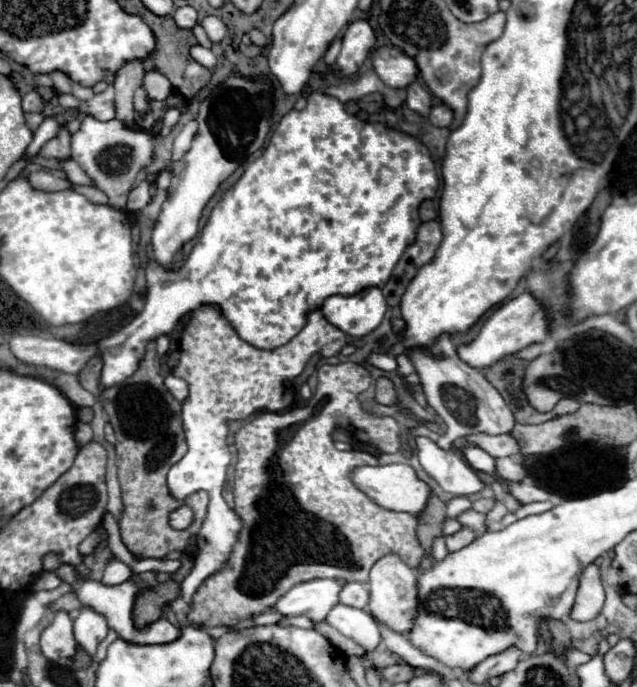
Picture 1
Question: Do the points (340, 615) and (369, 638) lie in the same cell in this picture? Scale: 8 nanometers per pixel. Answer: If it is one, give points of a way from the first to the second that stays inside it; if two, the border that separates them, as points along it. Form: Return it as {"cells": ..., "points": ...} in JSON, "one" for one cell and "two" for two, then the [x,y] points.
{"cells":"one","points":[[358,625]]}

